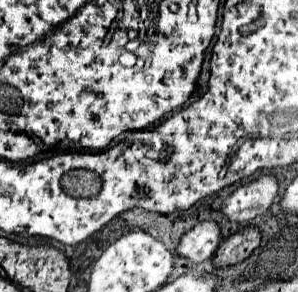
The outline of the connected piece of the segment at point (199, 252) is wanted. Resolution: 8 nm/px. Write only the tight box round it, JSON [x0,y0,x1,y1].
[175,222,221,264]

